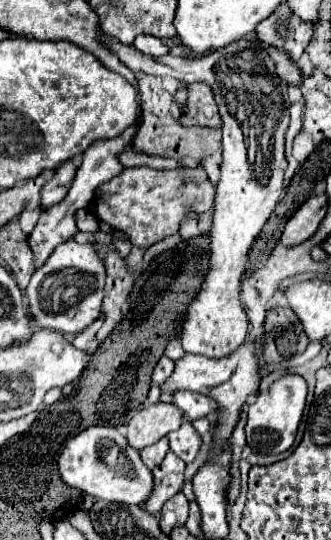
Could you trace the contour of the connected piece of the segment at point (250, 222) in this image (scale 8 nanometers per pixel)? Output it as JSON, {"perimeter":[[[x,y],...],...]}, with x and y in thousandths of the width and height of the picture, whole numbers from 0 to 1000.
{"perimeter":[[[296,63],[296,74],[308,74],[308,85],[332,96],[350,96],[350,104],[381,119],[399,133],[435,133],[453,141],[520,141],[544,152],[622,152],[640,159],[653,193],[671,215],[671,307],[665,307],[665,337],[653,348],[647,367],[647,411],[634,422],[634,496],[628,507],[598,537],[598,548],[574,559],[574,570],[556,589],[550,604],[550,644],[574,656],[622,656],[634,663],[677,663],[701,656],[749,622],[749,589],[737,570],[725,567],[725,544],[731,544],[731,519],[749,500],[749,467],[767,452],[767,444],[785,437],[792,419],[810,411],[816,396],[828,393],[834,378],[852,370],[852,330],[864,315],[864,293],[858,293],[858,244],[870,241],[876,211],[870,211],[870,163],[852,156],[852,148],[834,141],[828,115],[804,100],[804,93],[755,70],[731,70],[707,81],[689,81],[647,100],[622,107],[532,107],[532,104],[489,104],[459,107],[429,96],[417,96],[405,85],[356,81],[338,67]]]}

